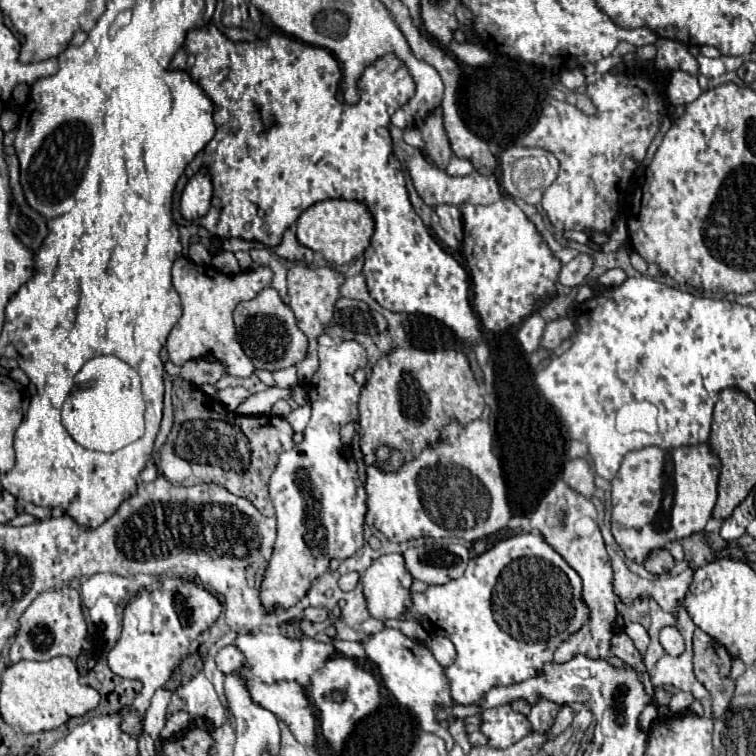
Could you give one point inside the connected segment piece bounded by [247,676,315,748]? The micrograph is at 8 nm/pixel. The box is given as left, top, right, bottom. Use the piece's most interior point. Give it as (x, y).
(286, 700)

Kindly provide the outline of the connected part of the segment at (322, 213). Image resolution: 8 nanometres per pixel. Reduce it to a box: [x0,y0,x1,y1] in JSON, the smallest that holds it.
[295,198,375,266]

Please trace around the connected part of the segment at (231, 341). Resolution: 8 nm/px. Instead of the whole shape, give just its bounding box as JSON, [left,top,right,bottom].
[167,258,273,378]

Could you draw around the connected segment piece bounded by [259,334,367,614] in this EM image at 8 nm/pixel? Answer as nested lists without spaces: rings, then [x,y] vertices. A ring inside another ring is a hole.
[[[323,334],[319,336],[319,360],[321,360],[321,366],[307,384],[307,394],[309,394],[313,414],[303,432],[305,440],[279,456],[277,468],[269,482],[269,494],[273,498],[275,514],[277,514],[277,542],[273,548],[273,556],[267,564],[265,576],[261,580],[261,592],[259,592],[261,606],[269,614],[275,610],[293,608],[303,596],[307,596],[311,582],[329,570],[329,562],[333,558],[337,560],[351,558],[351,554],[355,554],[365,544],[363,524],[365,524],[365,514],[367,514],[367,492],[357,472],[357,464],[347,462],[343,456],[339,430],[347,422],[357,420],[359,386],[353,380],[353,374],[359,366],[367,366],[367,352],[355,340],[339,342]]]

